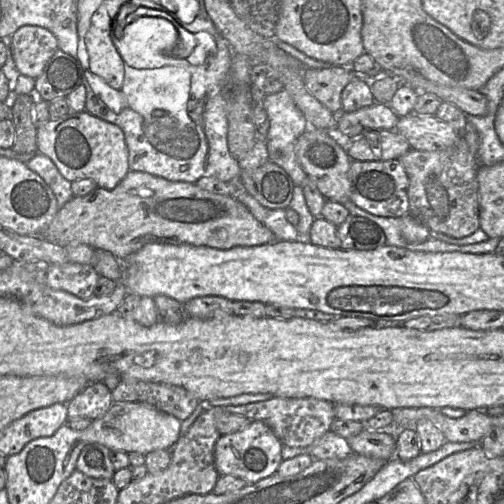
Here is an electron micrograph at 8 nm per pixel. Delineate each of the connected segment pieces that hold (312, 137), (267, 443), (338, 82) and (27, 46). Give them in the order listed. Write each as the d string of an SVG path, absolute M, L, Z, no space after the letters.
M308 128L297 140L295 145L296 157L300 166L326 200L344 204L351 200L351 183L349 168L351 158L336 140L336 128L331 131Z
M251 420L237 432L220 435L214 447L214 464L219 475L232 475L252 484L276 473L283 460L282 447L283 444L265 423Z
M351 67L306 68L302 74L309 93L334 114L342 112L341 95L357 74Z
M23 26L7 40L19 74L36 79L59 49L55 36L40 26Z

